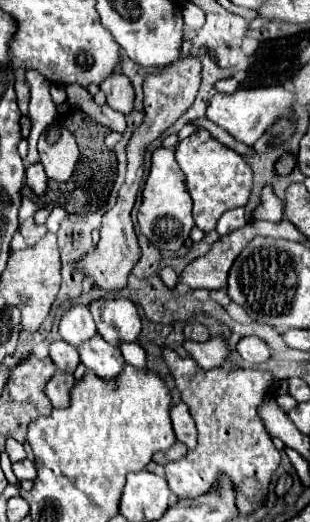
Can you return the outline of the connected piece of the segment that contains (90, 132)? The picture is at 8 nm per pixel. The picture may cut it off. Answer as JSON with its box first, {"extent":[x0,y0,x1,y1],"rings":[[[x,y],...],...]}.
{"extent":[44,109,116,213],"rings":[[[72,109],[68,113],[62,115],[62,123],[64,127],[68,127],[72,131],[72,135],[78,141],[80,147],[80,159],[76,163],[76,169],[72,173],[72,177],[66,183],[56,183],[48,179],[48,191],[44,193],[44,201],[54,201],[66,207],[68,213],[86,213],[86,211],[96,211],[98,207],[102,207],[112,191],[114,179],[116,179],[116,153],[110,151],[104,145],[104,137],[110,133],[108,127],[98,125],[96,121],[92,121],[84,111],[80,109]]]}

